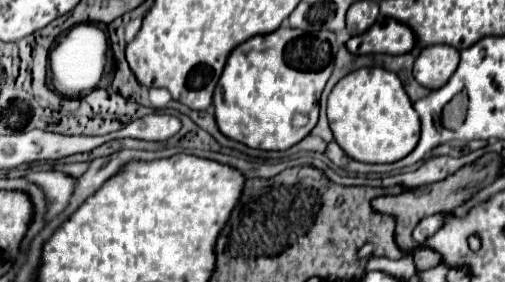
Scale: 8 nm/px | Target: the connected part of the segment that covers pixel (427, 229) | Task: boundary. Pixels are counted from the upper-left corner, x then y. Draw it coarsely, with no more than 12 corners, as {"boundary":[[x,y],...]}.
{"boundary":[[436,213],[422,219],[412,239],[424,245],[442,227],[444,215]]}

